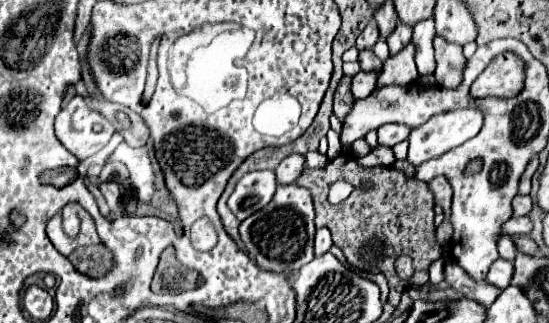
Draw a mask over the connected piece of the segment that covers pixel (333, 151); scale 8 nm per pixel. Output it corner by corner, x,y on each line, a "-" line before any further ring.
333,129
328,131
327,140
328,150
326,155
329,160
332,160
341,154
342,145
340,143
339,135

